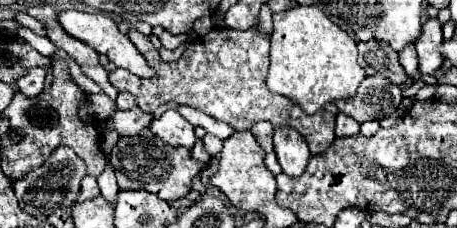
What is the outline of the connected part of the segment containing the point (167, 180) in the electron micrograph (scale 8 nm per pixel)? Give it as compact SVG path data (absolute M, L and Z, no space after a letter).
M121 137L113 147L109 161L115 169L119 189L143 189L155 193L159 199L175 201L189 193L191 179L201 171L201 165L191 159L189 149L171 147L157 137Z

